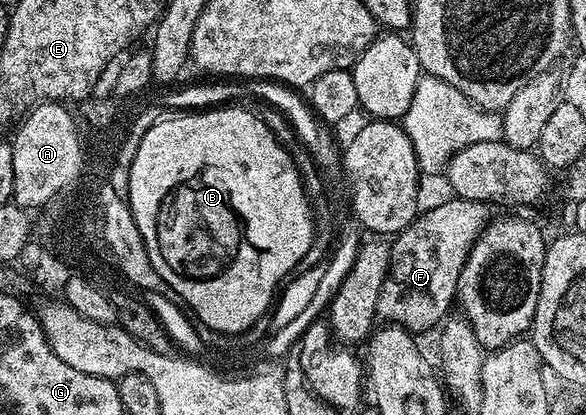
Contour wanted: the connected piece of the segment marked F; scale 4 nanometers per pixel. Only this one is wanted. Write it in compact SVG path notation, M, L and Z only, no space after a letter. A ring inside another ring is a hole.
M455 195L449 198L449 201L444 201L433 209L425 208L401 233L395 234L390 245L392 266L388 268L388 278L386 283L382 283L382 291L378 295L376 315L381 322L395 323L413 335L421 335L420 333L434 327L436 329L449 316L448 308L451 305L453 308L456 301L458 275L466 263L472 245L480 238L480 233L490 220L489 206L485 202L467 201Z

